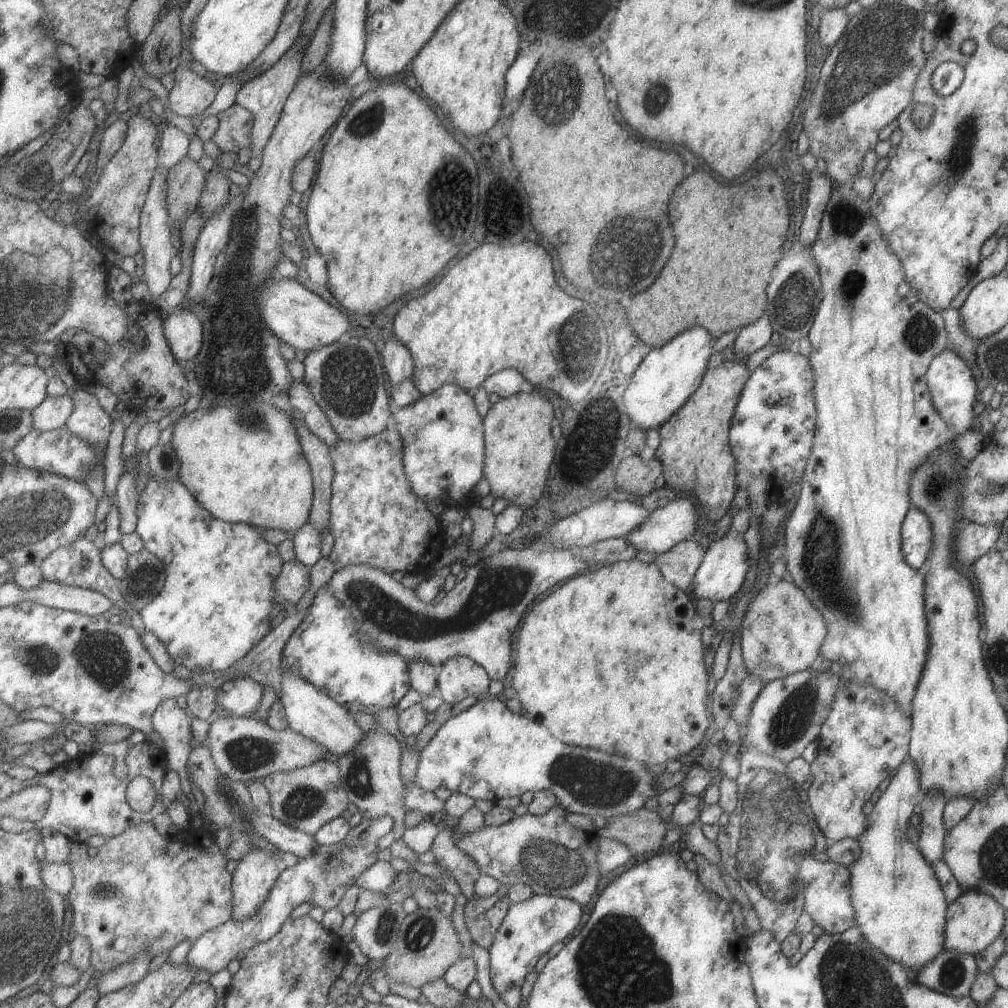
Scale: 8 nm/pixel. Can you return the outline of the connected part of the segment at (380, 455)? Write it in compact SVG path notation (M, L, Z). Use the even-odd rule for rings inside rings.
M396 428L387 429L381 434L365 438L363 442L347 442L339 440L339 444L331 449L335 460L335 478L331 499L331 530L335 536L335 548L330 560L338 567L353 564L371 564L383 572L403 572L406 574L426 574L432 568L434 560L440 556L450 539L446 535L442 519L427 508L427 502L419 498L405 472L405 444L403 436Z

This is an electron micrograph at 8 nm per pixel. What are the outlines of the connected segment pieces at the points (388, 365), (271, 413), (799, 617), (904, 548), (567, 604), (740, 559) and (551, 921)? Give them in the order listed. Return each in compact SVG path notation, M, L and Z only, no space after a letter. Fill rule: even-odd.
M397 335L391 336L389 341L386 342L381 350L383 356L383 364L390 376L391 383L396 387L413 378L415 374L415 358L412 352L401 344Z
M241 398L237 404L228 406L217 406L217 408L207 407L203 404L199 404L196 410L184 414L181 416L175 424L174 434L172 436L172 445L175 448L175 452L179 455L181 460L181 472L180 479L185 483L185 486L193 492L193 496L196 496L197 500L215 516L215 518L221 518L221 520L229 521L232 523L247 523L253 524L253 526L262 528L265 530L283 530L283 532L297 532L304 524L309 523L311 518L311 511L313 510L314 498L315 498L315 486L313 480L313 472L305 452L303 452L303 446L301 446L301 440L299 440L299 434L297 434L297 426L293 422L293 418L283 412L281 408L277 408L275 404L271 402L257 402L255 398Z
M791 579L769 581L751 600L740 627L741 654L746 672L765 683L810 668L827 632L819 610Z
M909 507L901 523L901 554L911 568L917 570L925 558L932 541L931 524L925 512Z
M631 559L602 565L598 570L580 574L559 586L543 600L537 600L530 612L525 613L523 624L517 631L514 653L513 685L517 698L527 712L527 716L540 721L557 736L561 742L573 746L593 748L610 755L641 762L646 767L653 764L665 764L687 754L701 742L703 736L712 726L711 716L707 712L707 682L709 680L703 662L703 644L701 644L701 628L703 620L691 604L691 600L683 590L667 582L653 563L639 562Z
M725 534L718 540L708 542L701 564L693 575L693 594L715 603L730 599L740 588L748 570L748 550L741 534Z
M533 895L533 898L512 905L501 924L493 946L489 948L490 980L500 997L513 986L522 986L525 976L535 970L538 957L551 948L558 948L583 920L583 906L576 900L555 895Z

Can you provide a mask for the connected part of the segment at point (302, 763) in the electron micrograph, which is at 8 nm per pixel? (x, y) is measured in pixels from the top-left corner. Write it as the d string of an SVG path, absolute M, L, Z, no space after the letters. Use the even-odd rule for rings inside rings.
M215 715L210 723L207 734L207 744L210 745L213 758L221 774L225 774L231 780L250 783L264 779L274 772L292 771L306 766L311 766L315 762L325 761L325 755L329 753L327 748L323 748L319 742L295 732L293 728L287 727L285 730L274 730L267 725L264 719L255 720L249 717L219 717Z

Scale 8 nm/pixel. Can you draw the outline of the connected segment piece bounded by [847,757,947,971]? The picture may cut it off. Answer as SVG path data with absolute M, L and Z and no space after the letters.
M909 757L902 760L897 772L893 772L890 782L881 793L879 799L873 803L870 814L865 816L865 832L857 838L859 854L853 860L849 870L849 900L855 913L855 922L859 927L863 938L877 948L883 956L889 960L918 971L925 964L929 964L943 949L943 934L945 928L945 914L947 905L941 891L939 881L935 877L933 868L921 856L909 840L907 840L907 828L909 828L909 816L915 804L919 803L922 794L919 790L919 772L913 766Z

